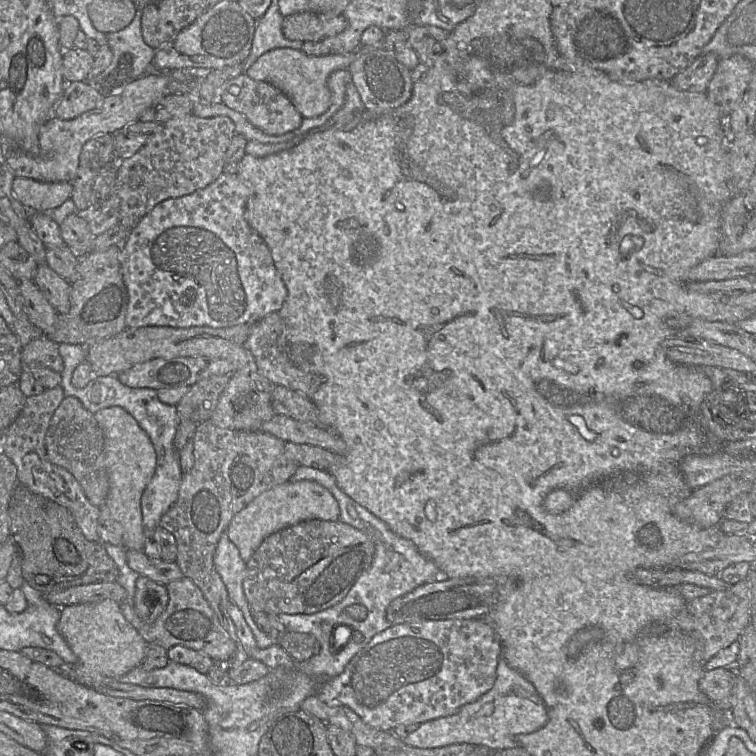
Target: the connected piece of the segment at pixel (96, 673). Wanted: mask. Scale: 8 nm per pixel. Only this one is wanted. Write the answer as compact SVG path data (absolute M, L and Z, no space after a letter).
M112 600L62 607L57 630L77 657L75 665L67 665L72 669L72 680L86 687L96 687L102 679L119 679L139 666L149 646L140 633L126 620L120 604Z

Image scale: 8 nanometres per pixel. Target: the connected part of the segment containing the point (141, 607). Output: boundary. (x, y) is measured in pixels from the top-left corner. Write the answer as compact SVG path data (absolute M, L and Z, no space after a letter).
M140 575L136 581L133 608L137 616L146 623L153 623L168 605L166 586Z

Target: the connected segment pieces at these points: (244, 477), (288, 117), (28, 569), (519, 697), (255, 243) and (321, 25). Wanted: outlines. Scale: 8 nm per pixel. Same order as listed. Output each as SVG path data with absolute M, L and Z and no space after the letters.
M206 420L198 424L192 440L193 466L189 472L183 474L178 498L162 516L160 527L172 533L176 539L177 558L175 562L180 567L184 577L191 579L202 591L223 629L238 644L236 628L228 613L230 604L228 591L214 565L214 553L218 541L238 512L263 492L289 481L298 465L286 456L285 441L261 431L220 428L210 420Z
M244 73L224 84L220 103L243 114L253 126L269 135L293 132L302 122L300 113L280 90L269 83L252 80Z
M17 483L8 506L10 517L10 540L17 546L21 558L24 580L43 596L74 586L99 582L117 582L119 570L108 556L104 543L93 542L85 538L73 515L65 507L33 493L24 485Z
M501 652L501 657L498 660L498 665L496 669L495 682L492 688L487 693L482 695L476 701L463 705L462 707L458 709L457 712L451 715L440 717L434 720L430 720L430 721L421 723L420 726L414 732L410 733L405 739L403 739L403 742L404 744L410 747L419 748L419 749L439 748L439 747L444 747L444 746L448 746L452 744L460 744L460 743L469 743L469 744L484 746L484 747L489 748L490 751L498 750L498 749L508 749L508 748L518 747L518 736L519 735L535 732L541 729L543 726L545 726L547 721L548 721L548 713L547 713L546 706L541 696L535 689L534 685L523 674L521 674L519 671L510 667L507 661L502 657L502 652Z
M222 173L205 188L158 203L139 220L120 245L121 270L129 293L126 315L128 328L227 328L252 324L281 309L287 297L286 286L268 246L244 217L250 195L251 189L237 174Z
M299 12L284 17L282 33L288 40L318 42L343 32L348 21L341 15Z

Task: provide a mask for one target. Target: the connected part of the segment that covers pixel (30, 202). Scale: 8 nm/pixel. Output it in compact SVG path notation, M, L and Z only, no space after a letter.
M15 177L12 191L17 200L29 211L51 211L71 198L71 182L41 182Z

